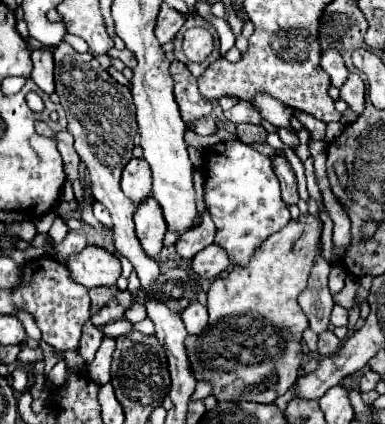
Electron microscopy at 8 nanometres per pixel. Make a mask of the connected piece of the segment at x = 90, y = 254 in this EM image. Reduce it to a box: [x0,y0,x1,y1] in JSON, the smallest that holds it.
[68,244,122,288]

